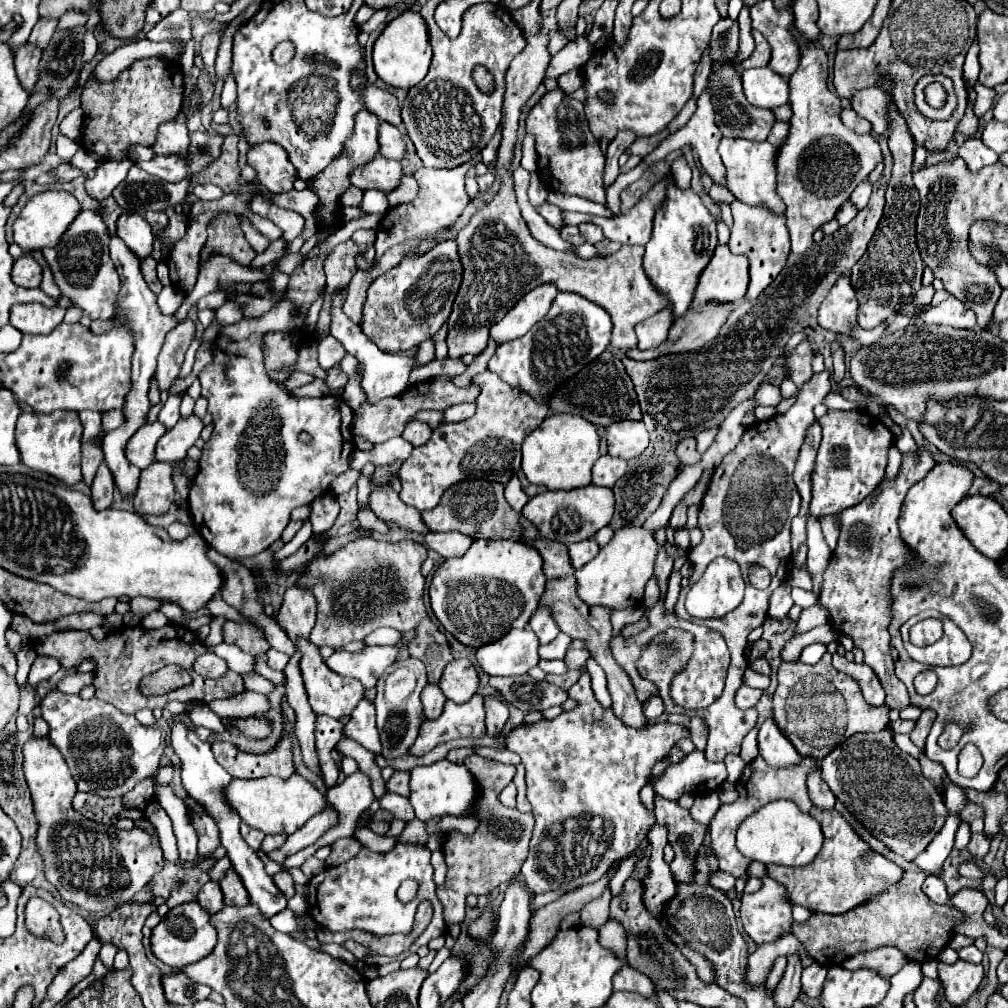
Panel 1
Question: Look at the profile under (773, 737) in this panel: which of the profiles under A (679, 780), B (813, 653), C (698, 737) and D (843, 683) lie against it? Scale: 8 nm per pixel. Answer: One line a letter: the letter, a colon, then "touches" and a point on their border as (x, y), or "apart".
A: apart
B: apart
C: apart
D: touches (786, 738)

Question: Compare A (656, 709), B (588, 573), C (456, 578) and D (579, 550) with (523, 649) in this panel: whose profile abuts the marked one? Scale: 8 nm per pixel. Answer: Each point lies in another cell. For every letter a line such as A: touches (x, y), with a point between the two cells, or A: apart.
A: apart
B: apart
C: touches (502, 636)
D: apart

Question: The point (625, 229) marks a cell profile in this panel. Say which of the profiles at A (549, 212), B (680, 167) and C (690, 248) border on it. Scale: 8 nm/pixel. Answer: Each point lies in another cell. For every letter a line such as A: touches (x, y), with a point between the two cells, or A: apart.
A: touches (563, 219)
B: touches (673, 176)
C: touches (655, 212)

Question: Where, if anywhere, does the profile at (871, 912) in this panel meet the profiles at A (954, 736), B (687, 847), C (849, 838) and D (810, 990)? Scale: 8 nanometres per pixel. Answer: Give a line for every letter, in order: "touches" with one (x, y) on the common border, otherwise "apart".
A: apart
B: apart
C: touches (862, 902)
D: touches (820, 964)

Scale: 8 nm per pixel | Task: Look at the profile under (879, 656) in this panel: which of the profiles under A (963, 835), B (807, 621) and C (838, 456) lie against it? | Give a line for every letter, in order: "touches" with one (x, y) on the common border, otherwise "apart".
A: apart
B: touches (825, 610)
C: touches (863, 499)

